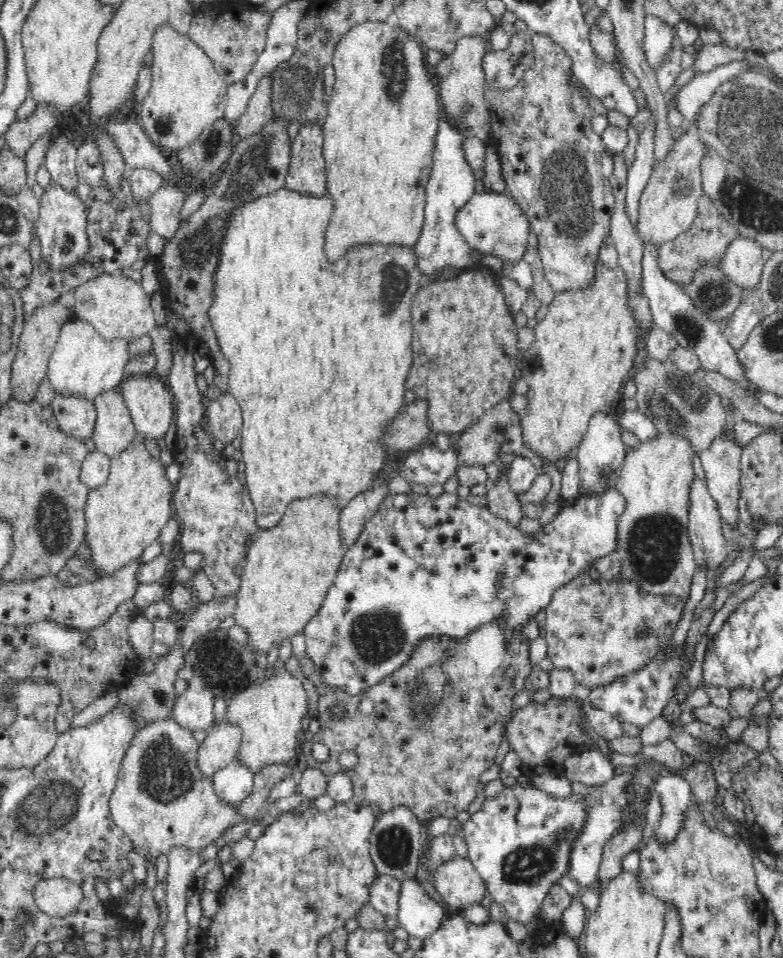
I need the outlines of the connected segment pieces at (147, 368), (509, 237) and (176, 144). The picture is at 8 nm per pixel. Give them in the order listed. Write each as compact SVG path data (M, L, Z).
M145 334L136 342L130 343L130 359L124 366L123 378L130 376L149 376L156 364L156 357L153 353L154 341L152 336Z
M508 190L495 194L492 191L475 193L454 218L455 228L462 234L468 246L480 256L494 256L500 259L502 268L524 261L525 252L530 248L531 225L529 218Z
M172 25L158 26L158 30L153 34L151 50L154 60L150 64L150 92L137 104L134 116L137 120L141 120L138 122L142 122L141 127L151 141L168 154L172 154L178 149L191 145L207 126L225 116L228 83L214 69L213 62L202 48L199 48L188 34L178 33Z

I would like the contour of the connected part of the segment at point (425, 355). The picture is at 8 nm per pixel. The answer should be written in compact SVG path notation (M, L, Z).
M484 267L468 269L460 273L456 280L429 283L417 290L411 300L411 326L413 360L405 385L418 400L430 405L428 421L435 436L440 433L449 437L460 435L480 416L485 416L486 410L492 410L498 400L512 394L514 372L520 365L517 360L516 328L496 278L490 276Z

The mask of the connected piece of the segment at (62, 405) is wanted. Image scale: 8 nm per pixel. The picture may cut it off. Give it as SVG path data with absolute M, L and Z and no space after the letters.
M57 394L51 408L66 435L82 442L94 440L94 426L98 416L93 402Z

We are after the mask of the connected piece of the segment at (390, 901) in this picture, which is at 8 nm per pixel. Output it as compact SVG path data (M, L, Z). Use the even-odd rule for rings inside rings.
M376 874L370 889L370 904L376 911L383 916L397 916L402 882L390 875Z

